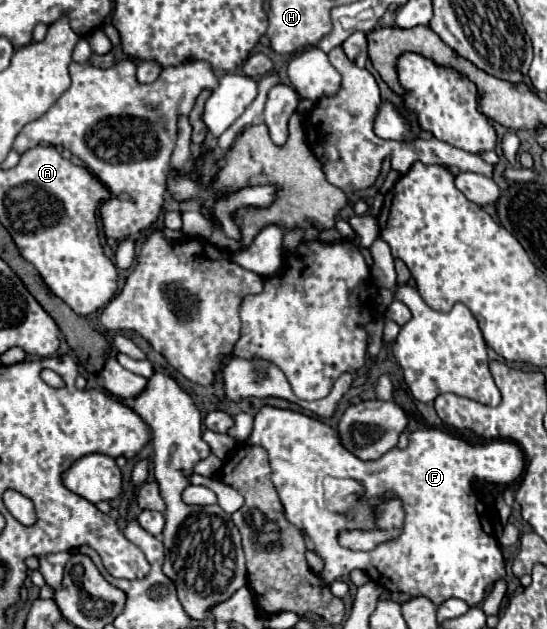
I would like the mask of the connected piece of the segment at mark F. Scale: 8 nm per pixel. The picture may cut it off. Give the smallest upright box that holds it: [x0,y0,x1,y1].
[244,407,524,607]

